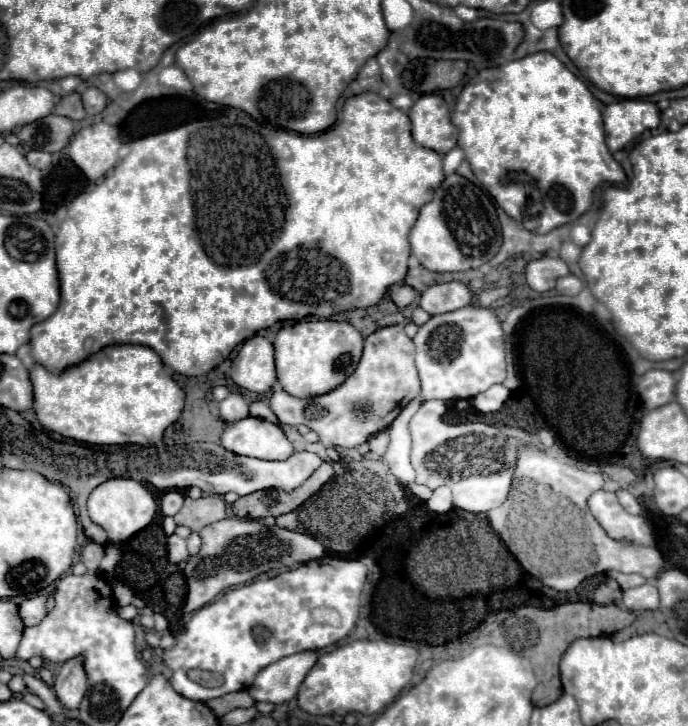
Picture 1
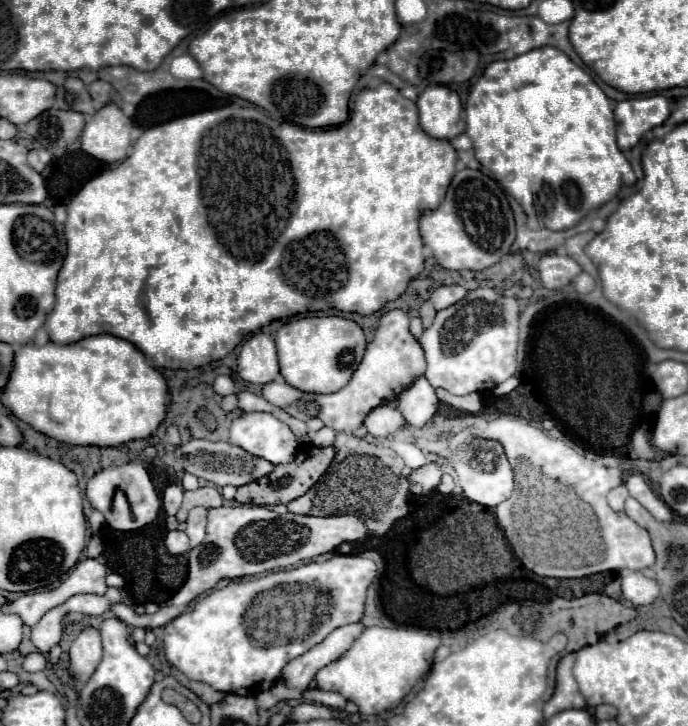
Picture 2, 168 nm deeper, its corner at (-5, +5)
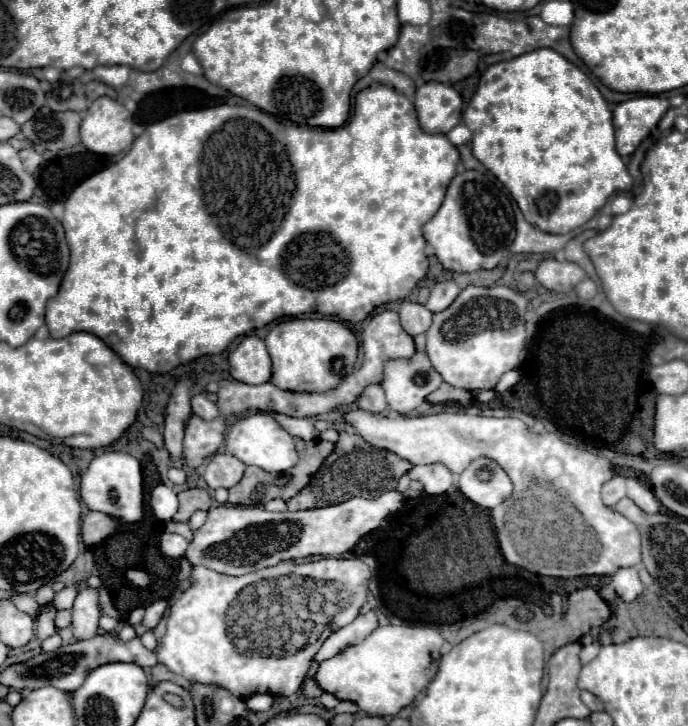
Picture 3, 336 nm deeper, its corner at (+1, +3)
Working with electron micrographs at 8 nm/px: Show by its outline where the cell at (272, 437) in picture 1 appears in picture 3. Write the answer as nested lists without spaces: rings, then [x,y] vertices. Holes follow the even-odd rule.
[[[252,413],[238,419],[226,433],[226,453],[238,457],[246,465],[256,465],[270,473],[286,471],[298,461],[294,439],[272,419],[270,413]]]

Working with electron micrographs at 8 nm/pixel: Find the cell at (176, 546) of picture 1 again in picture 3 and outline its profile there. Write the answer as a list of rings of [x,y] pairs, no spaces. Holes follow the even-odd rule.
[[[164,533],[162,539],[160,539],[160,549],[166,557],[172,557],[172,559],[178,559],[184,555],[188,547],[188,541],[182,537],[182,535],[170,535],[170,533]]]

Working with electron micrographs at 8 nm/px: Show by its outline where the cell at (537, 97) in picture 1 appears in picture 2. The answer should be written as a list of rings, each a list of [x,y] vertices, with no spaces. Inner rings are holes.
[[[538,47],[538,49],[532,49],[524,55],[514,57],[510,61],[490,63],[486,67],[486,71],[482,73],[482,77],[472,87],[470,97],[466,101],[466,135],[474,141],[476,159],[486,169],[490,169],[494,173],[496,181],[522,205],[524,213],[528,217],[536,217],[540,223],[544,223],[552,231],[564,231],[564,229],[576,227],[590,211],[612,201],[622,185],[634,185],[636,183],[636,175],[634,175],[628,159],[624,157],[624,153],[616,145],[616,121],[614,121],[614,111],[612,111],[610,99],[604,95],[604,91],[594,83],[594,79],[584,69],[580,69],[576,63],[572,63],[572,59],[564,51],[554,49],[554,47]]]

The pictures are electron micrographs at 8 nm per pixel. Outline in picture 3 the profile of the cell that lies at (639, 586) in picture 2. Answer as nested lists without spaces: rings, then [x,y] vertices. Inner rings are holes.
[[[634,567],[630,569],[620,569],[614,577],[612,577],[612,587],[618,593],[618,597],[622,597],[624,601],[634,601],[636,597],[642,595],[644,585],[638,577],[638,571]]]

